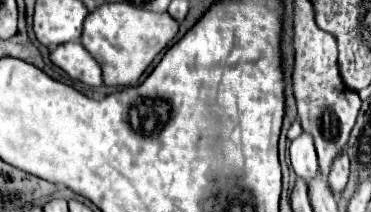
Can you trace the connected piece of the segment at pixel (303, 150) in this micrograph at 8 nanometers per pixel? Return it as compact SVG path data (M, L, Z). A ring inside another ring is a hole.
M302 133L290 143L290 161L298 177L314 177L318 171L318 157L312 133Z

